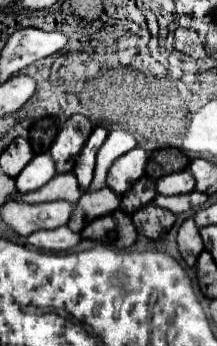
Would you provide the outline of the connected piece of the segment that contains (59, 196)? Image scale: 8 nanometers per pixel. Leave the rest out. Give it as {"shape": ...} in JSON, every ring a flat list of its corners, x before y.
{"shape":[[72,172,68,174,56,174,48,184,42,188,28,192,22,196,24,202,28,204,40,204,40,202,52,202,52,200,68,200,68,202,78,202,82,196,82,188,78,186,78,180]]}

